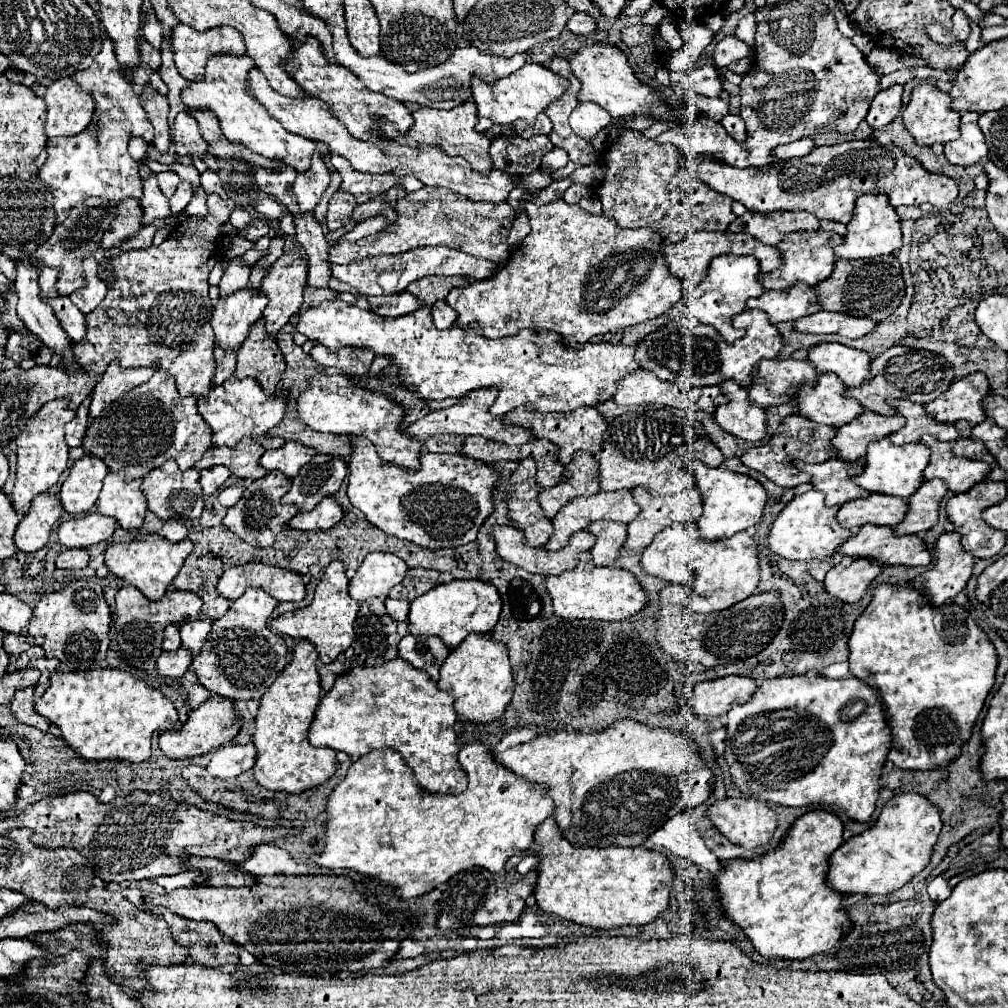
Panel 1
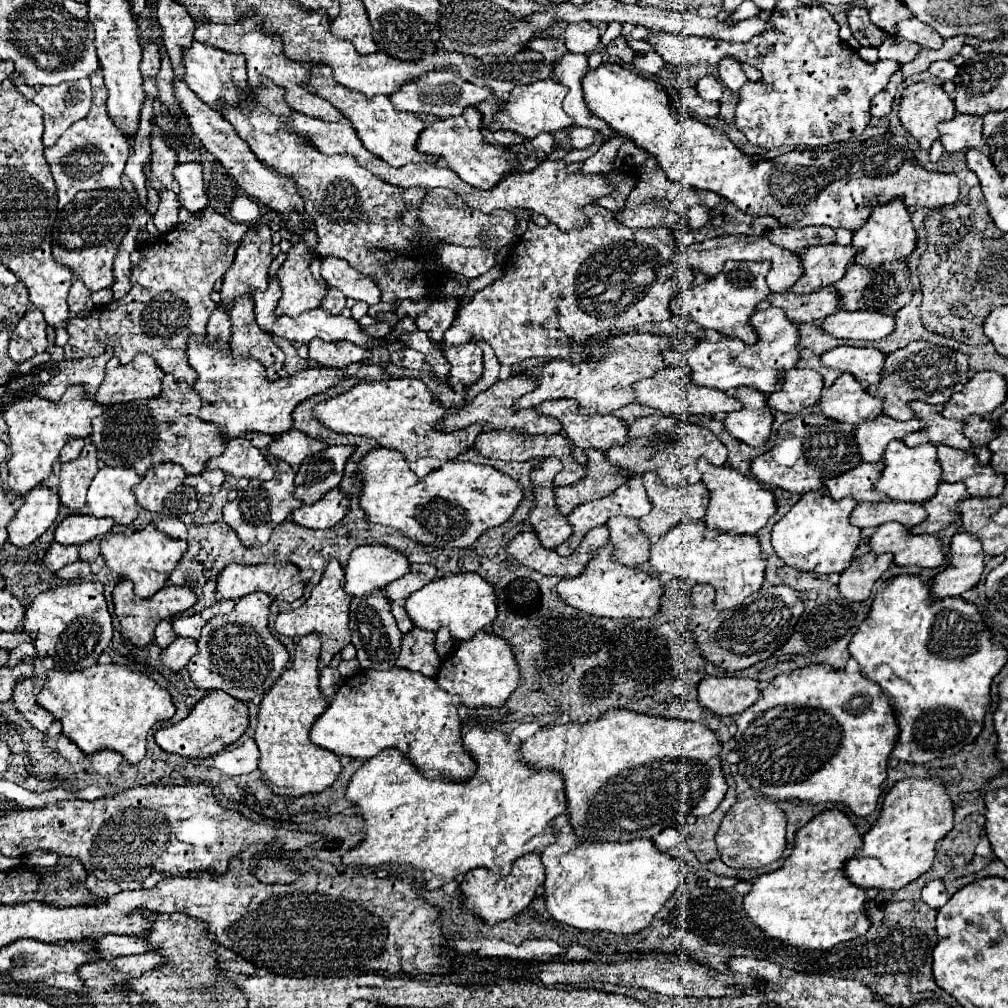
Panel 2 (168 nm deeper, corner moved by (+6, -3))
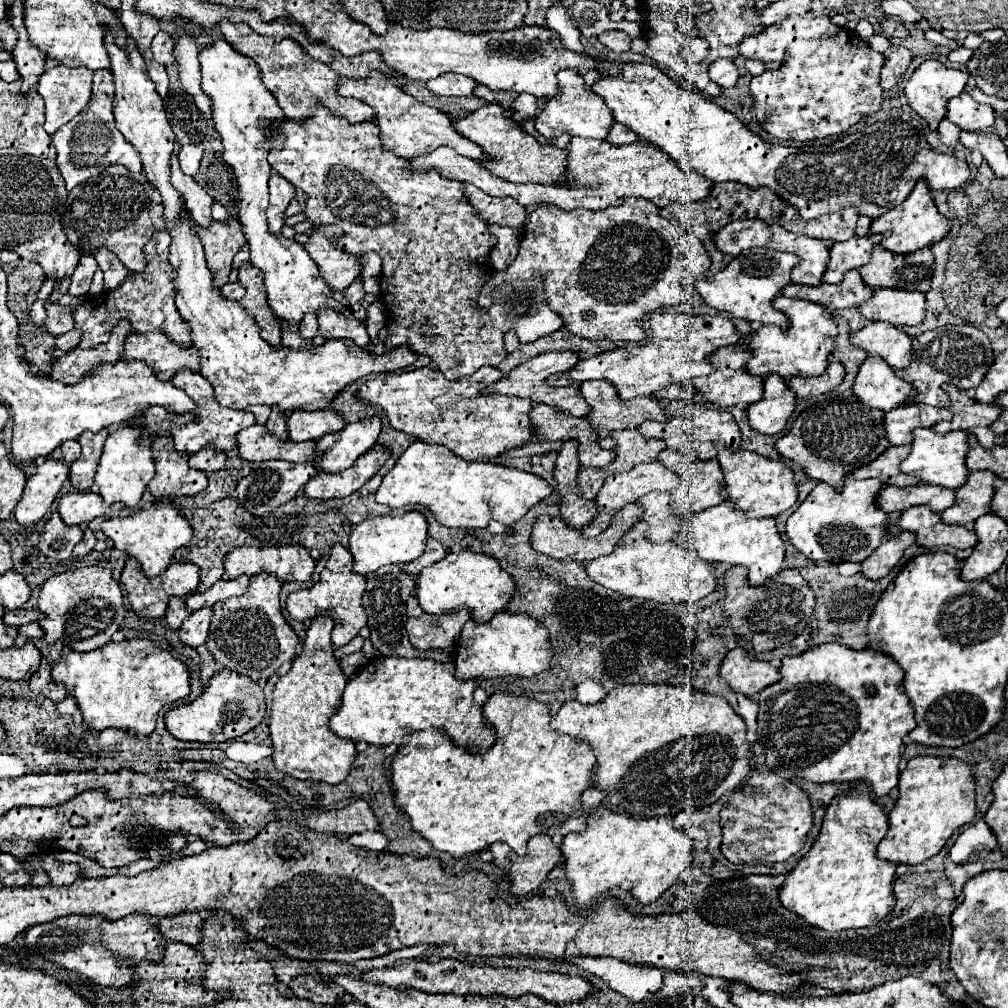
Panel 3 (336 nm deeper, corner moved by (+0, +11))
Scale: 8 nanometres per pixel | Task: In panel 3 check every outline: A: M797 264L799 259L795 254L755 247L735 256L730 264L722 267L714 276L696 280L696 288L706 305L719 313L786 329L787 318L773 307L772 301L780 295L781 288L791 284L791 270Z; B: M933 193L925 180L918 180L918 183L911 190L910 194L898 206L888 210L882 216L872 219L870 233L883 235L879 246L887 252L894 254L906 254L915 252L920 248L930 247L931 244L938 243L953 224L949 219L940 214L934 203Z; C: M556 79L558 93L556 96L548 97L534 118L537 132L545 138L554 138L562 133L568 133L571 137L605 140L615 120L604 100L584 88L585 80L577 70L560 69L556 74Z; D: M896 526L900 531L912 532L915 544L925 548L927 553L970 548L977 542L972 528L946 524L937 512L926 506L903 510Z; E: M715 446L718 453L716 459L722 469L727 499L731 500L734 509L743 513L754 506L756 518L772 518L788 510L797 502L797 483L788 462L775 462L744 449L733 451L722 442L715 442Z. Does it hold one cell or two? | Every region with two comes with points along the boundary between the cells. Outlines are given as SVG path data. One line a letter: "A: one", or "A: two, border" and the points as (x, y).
A: one
B: one
C: one
D: one
E: one

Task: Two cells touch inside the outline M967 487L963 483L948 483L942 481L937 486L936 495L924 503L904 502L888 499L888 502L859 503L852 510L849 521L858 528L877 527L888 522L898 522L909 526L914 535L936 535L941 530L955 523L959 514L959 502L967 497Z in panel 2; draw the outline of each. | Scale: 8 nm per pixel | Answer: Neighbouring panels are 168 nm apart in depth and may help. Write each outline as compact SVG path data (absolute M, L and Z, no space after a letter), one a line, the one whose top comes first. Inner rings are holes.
M942 481L937 486L936 495L923 503L928 519L911 528L914 535L936 535L955 523L959 514L959 502L967 497L967 487L963 483Z
M888 499L888 502L859 503L852 510L849 521L858 528L877 527L898 522L913 528L928 519L923 503Z

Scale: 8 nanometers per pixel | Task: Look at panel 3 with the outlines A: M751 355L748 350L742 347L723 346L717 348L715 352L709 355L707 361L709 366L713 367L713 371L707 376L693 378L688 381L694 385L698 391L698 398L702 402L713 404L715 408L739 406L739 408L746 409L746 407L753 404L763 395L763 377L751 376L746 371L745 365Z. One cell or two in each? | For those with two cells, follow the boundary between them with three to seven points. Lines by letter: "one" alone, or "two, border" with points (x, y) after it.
A: one

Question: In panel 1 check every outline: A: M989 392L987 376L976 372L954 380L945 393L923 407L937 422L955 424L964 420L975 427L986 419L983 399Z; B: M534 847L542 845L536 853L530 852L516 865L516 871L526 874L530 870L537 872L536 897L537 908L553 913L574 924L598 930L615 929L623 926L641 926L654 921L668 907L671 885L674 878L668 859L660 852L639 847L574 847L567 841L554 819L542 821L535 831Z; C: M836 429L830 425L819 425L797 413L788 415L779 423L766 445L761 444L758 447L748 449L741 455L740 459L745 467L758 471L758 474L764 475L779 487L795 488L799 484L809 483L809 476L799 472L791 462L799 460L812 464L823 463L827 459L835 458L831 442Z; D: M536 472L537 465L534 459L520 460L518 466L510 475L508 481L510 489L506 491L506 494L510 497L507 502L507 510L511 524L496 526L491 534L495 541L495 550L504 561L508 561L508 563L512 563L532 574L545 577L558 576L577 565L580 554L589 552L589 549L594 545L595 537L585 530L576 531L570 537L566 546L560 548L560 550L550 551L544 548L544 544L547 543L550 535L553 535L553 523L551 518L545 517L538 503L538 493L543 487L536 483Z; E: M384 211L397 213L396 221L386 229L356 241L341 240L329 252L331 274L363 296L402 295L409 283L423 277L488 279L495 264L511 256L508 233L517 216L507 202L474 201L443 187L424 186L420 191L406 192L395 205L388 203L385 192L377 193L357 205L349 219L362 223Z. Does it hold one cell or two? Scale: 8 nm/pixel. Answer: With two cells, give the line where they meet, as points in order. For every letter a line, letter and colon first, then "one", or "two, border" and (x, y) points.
A: one
B: one
C: one
D: two, border (510, 525), (517, 527), (522, 532), (526, 544), (543, 547)
E: two, border (331, 264), (344, 264), (368, 255), (394, 254), (424, 245), (458, 248), (494, 264)

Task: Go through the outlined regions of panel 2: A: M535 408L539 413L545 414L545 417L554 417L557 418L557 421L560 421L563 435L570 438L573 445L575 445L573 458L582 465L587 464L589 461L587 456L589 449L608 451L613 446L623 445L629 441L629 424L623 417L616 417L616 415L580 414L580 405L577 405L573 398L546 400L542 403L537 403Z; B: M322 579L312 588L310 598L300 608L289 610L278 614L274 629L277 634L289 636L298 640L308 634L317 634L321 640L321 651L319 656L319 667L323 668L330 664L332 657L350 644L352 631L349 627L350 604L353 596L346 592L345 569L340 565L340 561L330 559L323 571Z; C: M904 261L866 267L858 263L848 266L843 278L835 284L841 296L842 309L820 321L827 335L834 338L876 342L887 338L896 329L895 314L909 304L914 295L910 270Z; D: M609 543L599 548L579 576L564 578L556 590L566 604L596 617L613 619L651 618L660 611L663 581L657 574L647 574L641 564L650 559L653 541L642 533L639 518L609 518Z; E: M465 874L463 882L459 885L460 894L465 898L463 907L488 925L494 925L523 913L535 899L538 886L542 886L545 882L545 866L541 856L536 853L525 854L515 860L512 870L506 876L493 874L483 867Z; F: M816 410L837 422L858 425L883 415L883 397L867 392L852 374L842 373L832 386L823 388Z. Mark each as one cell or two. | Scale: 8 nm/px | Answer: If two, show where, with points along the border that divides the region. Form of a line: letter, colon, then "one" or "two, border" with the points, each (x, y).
A: one
B: one
C: two, border (842, 309), (873, 309), (894, 315)
D: two, border (610, 543), (613, 547), (612, 555), (619, 562), (640, 567)
E: one
F: one

